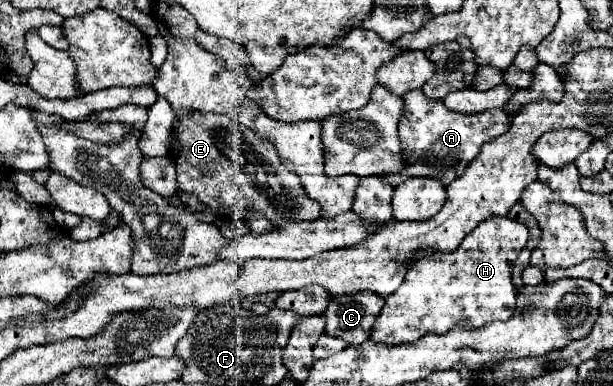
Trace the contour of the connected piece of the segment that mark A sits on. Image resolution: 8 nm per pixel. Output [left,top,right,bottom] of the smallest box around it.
[400,90,510,186]

